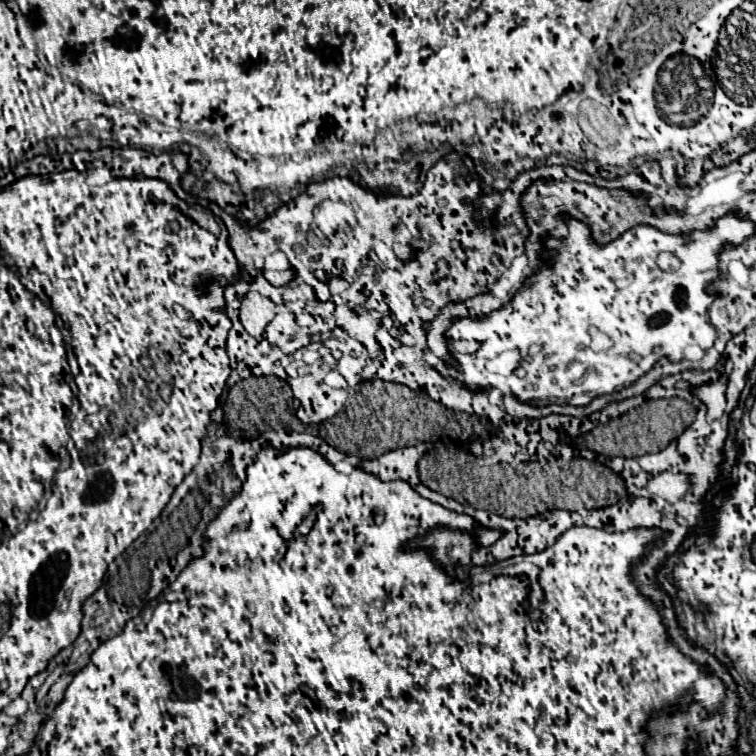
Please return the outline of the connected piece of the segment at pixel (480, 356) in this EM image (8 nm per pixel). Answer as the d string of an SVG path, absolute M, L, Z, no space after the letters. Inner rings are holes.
M726 215L718 219L714 229L694 231L688 237L668 235L650 225L642 225L626 231L604 247L592 243L586 223L570 217L564 217L564 221L570 235L562 239L548 237L544 241L550 249L552 265L544 265L538 271L542 273L542 301L538 301L538 309L534 309L534 305L526 305L526 309L510 309L510 317L498 317L498 311L494 311L480 319L456 319L446 331L448 349L452 357L458 359L458 373L466 379L468 389L498 387L534 405L566 405L568 399L576 399L576 405L584 405L594 395L612 393L622 385L630 385L662 357L680 361L686 345L700 345L702 349L710 349L714 345L716 329L708 323L706 311L717 295L706 293L704 289L718 277L718 253L722 251L722 245L740 245L754 233L754 225L748 219ZM662 251L674 253L680 259L680 267L676 271L666 273L658 267L656 259ZM530 345L540 345L542 349L526 363L526 377L500 377L486 371L486 361L490 357L508 349L518 349L522 353L522 347Z

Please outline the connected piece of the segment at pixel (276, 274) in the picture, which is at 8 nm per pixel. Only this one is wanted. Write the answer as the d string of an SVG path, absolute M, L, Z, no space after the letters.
M286 269L286 271L264 271L264 277L274 285L274 287L282 287L286 283L290 283L296 277L294 269Z

